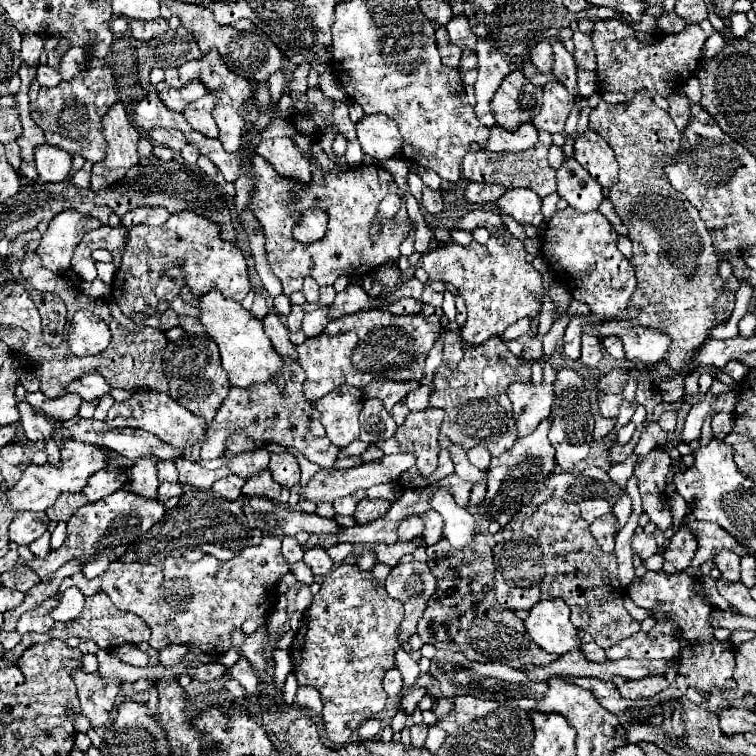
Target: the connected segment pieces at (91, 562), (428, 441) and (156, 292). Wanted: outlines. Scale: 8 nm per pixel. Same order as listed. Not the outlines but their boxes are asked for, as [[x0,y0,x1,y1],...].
[[27,488,165,582],[379,410,443,476],[111,210,251,332]]

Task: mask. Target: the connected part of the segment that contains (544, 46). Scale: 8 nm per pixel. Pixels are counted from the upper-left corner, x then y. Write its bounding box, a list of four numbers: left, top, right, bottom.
[531,42,553,72]

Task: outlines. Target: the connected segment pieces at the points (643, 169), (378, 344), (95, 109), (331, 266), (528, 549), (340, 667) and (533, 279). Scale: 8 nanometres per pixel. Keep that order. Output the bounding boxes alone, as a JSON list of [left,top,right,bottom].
[[589,92,735,374],[297,310,439,402],[31,64,117,162],[247,150,411,294],[493,498,639,648],[291,564,403,746],[423,232,543,344]]

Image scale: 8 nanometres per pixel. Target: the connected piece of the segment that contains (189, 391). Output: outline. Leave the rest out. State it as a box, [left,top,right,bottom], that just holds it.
[163,334,229,424]

